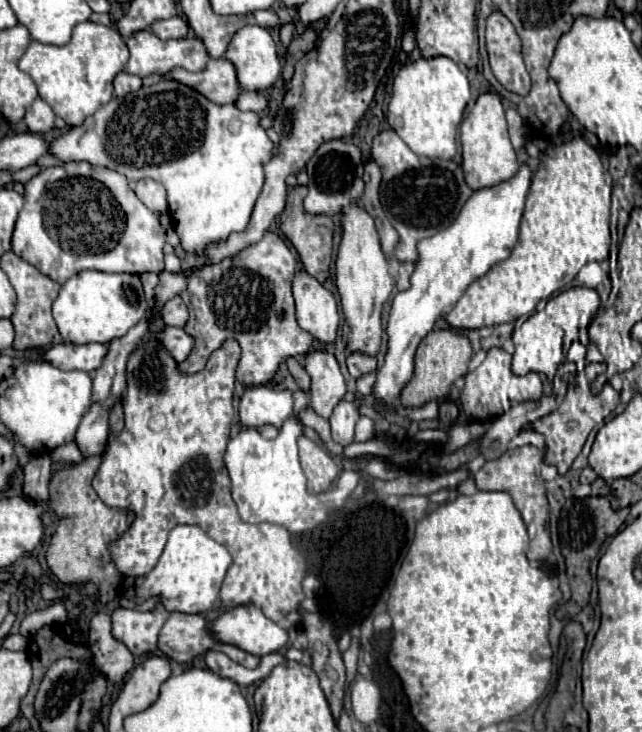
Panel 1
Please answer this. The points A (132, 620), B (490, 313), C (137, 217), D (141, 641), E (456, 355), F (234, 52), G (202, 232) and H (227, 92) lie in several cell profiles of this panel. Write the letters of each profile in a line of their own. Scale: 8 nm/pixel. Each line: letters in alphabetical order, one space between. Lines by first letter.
A D
B
C
E
F
G
H

